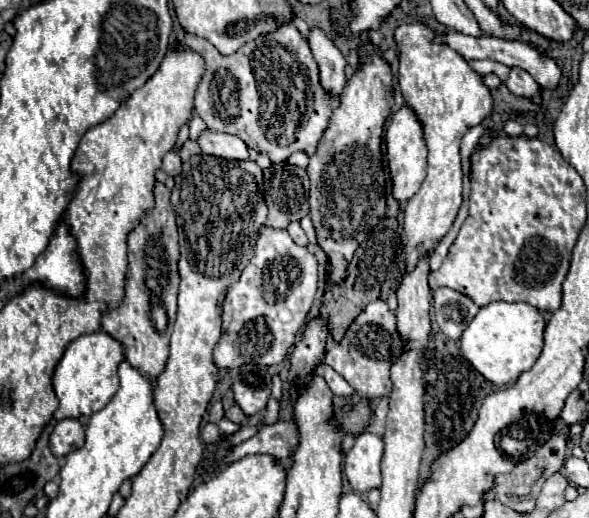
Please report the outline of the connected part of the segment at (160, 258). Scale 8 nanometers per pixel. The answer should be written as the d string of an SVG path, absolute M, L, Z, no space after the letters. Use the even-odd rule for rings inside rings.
M156 182L154 188L156 206L148 212L136 230L128 236L128 274L126 274L126 294L116 310L102 316L102 330L122 342L126 350L126 360L154 384L164 372L168 360L168 342L172 326L176 320L176 294L178 294L178 226L174 208L170 204L170 192L164 184Z

